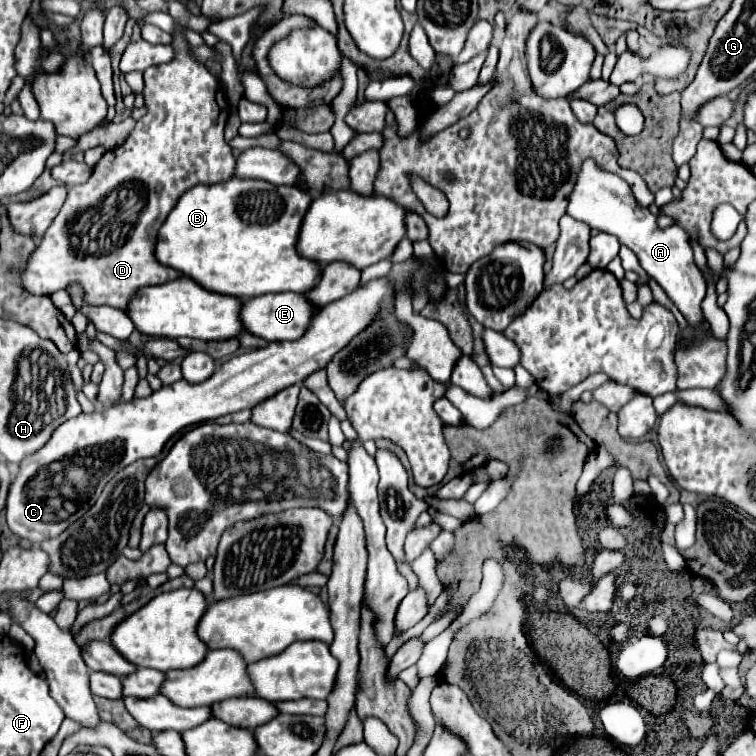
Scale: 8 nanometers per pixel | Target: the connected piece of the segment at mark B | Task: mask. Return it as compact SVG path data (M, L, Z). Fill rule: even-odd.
M232 177L216 185L196 185L178 199L174 209L162 223L154 255L162 265L180 271L200 287L214 293L232 295L238 299L282 291L304 293L314 287L320 273L318 263L300 257L296 251L298 231L310 203L312 197L296 185L272 185L258 179Z

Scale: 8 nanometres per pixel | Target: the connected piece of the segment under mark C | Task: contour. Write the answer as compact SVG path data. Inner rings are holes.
M386 279L370 281L366 287L346 295L346 299L326 305L314 315L314 323L310 323L310 331L306 331L302 339L268 343L264 349L234 355L202 383L192 385L188 381L176 381L160 387L150 397L134 397L104 411L80 413L62 423L44 447L22 459L8 489L8 527L34 545L58 537L70 521L80 519L96 503L102 487L118 471L138 459L160 455L164 443L180 429L242 409L252 409L274 393L294 383L302 383L310 373L324 369L328 361L350 343L350 339L370 325L380 311L380 303L392 303L392 297L394 291Z

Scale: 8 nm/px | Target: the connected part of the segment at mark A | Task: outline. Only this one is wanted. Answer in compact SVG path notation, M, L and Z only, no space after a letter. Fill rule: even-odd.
M586 159L578 171L578 179L574 183L572 193L568 195L568 211L570 217L598 229L602 233L614 235L620 245L626 245L638 257L644 271L666 291L666 295L674 301L680 313L686 317L692 329L704 327L704 317L700 311L700 303L706 295L706 285L692 255L690 237L680 225L670 225L660 229L656 223L656 215L648 209L640 207L634 199L628 183L610 171L600 169L594 159Z

